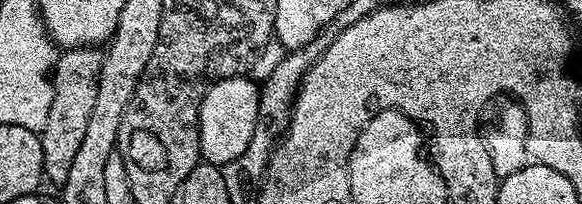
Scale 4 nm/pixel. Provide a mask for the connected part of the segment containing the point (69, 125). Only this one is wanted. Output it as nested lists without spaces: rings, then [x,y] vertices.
[[[81,45],[75,49],[62,49],[57,54],[50,82],[52,83],[52,105],[48,107],[48,119],[41,131],[42,176],[55,187],[61,187],[68,178],[72,159],[83,142],[88,119],[96,106],[98,72],[102,66],[103,50]]]

